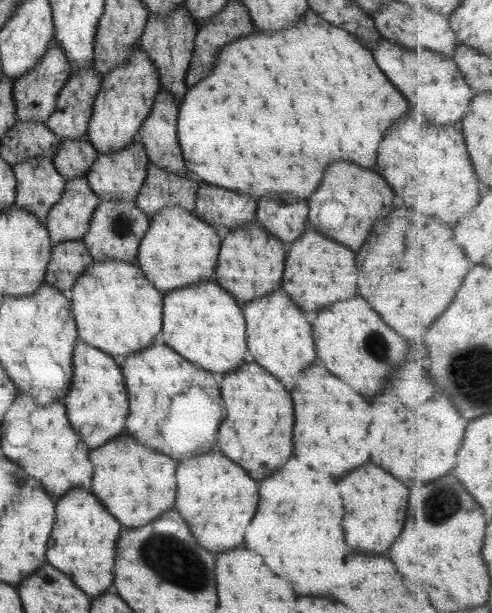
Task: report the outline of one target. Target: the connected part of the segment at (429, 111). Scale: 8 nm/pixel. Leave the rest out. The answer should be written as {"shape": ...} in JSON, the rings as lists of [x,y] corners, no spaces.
{"shape":[[[386,39],[379,41],[376,48],[372,48],[371,53],[374,55],[378,69],[388,77],[388,81],[408,101],[410,113],[416,113],[416,115],[424,113],[424,115],[428,115],[430,121],[444,123],[444,125],[462,123],[464,116],[471,109],[475,90],[467,82],[460,66],[452,58],[428,49],[407,50]]]}

